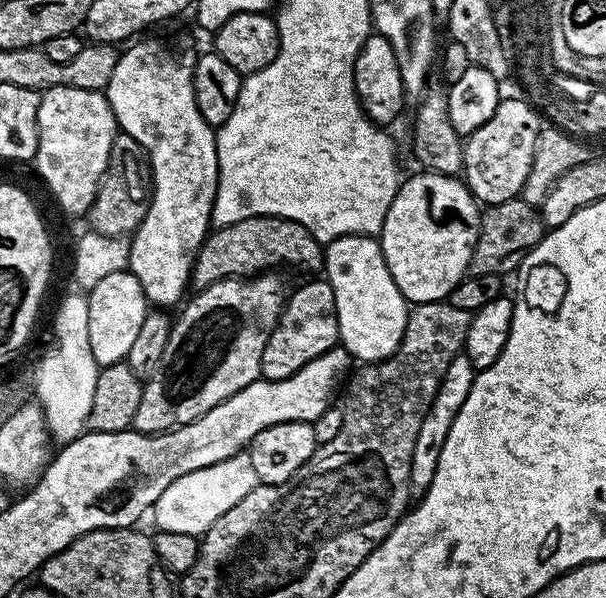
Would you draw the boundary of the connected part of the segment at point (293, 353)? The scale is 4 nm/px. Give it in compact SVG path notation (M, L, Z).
M314 277L311 283L289 292L282 315L278 319L276 329L272 329L272 337L268 337L268 345L264 345L261 378L280 381L284 377L292 377L308 361L328 353L339 346L338 318L336 317L336 297L332 293L332 285L325 278Z

